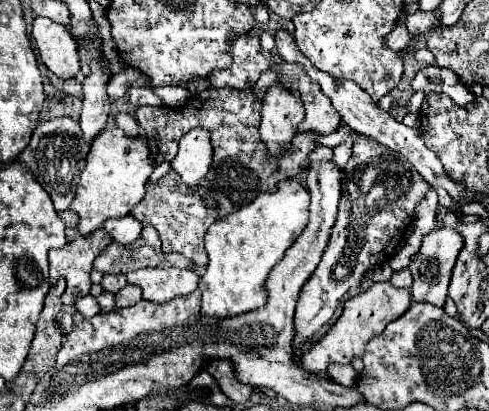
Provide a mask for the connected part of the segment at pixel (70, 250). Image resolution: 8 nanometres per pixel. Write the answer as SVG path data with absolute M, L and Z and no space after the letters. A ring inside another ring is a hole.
M67 209L61 213L61 219L65 221L65 235L67 235L67 245L59 251L51 251L49 255L49 263L51 263L51 285L57 283L57 277L65 277L67 281L67 289L63 293L63 303L65 305L73 305L77 301L77 297L83 297L83 295L89 295L91 291L91 279L89 279L89 273L93 271L93 261L97 259L97 255L101 253L101 249L105 249L113 239L107 231L99 229L99 231L93 231L91 235L83 237L79 231L77 231L77 215L75 211Z

